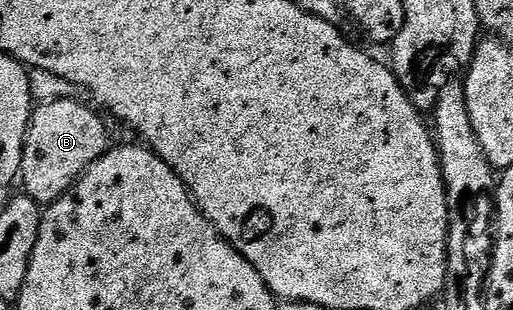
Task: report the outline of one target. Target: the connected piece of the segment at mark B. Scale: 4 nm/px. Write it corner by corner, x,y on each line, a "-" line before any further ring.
77,99
54,100
50,104
38,104
33,109
26,130
26,141
22,147
22,170
20,173
21,191
30,196
39,206
54,204
72,187
96,161
107,151
106,124
97,116
93,107
77,104

